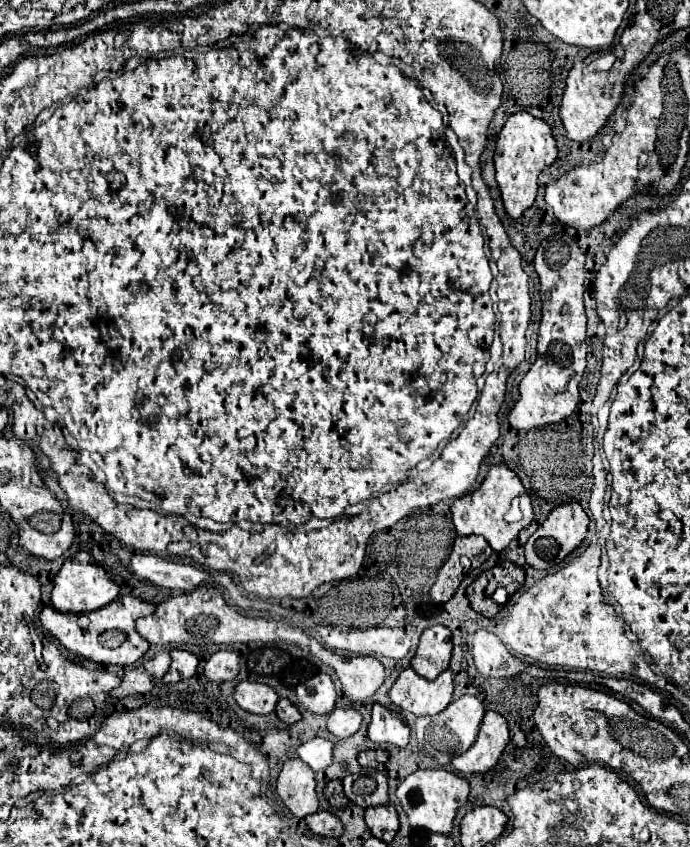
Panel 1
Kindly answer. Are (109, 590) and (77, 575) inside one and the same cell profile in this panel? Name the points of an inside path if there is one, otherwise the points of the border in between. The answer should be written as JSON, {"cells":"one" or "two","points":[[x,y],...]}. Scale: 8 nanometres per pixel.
{"cells":"one","points":[[102,590]]}

